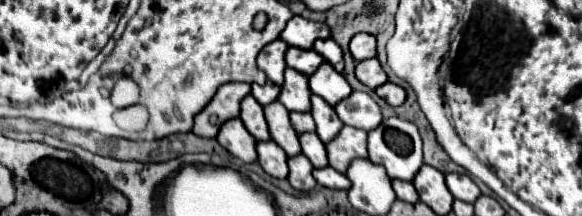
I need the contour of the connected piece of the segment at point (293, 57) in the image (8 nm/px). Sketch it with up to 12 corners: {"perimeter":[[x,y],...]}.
{"perimeter":[[288,47],[286,65],[312,75],[324,59],[314,49]]}

